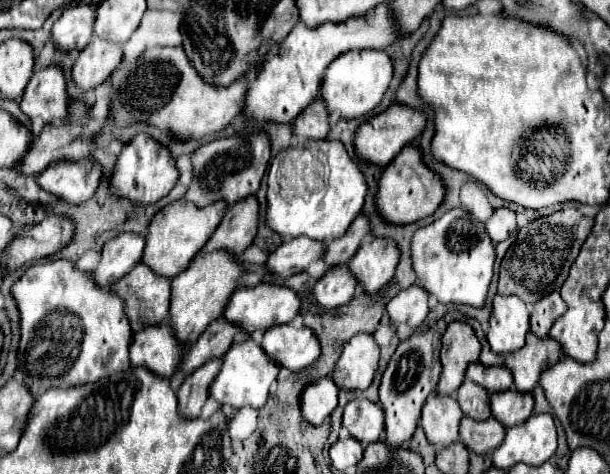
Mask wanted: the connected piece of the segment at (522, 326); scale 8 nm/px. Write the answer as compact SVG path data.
M496 295L492 299L488 343L494 353L508 355L524 347L524 337L530 331L528 307L516 295Z

